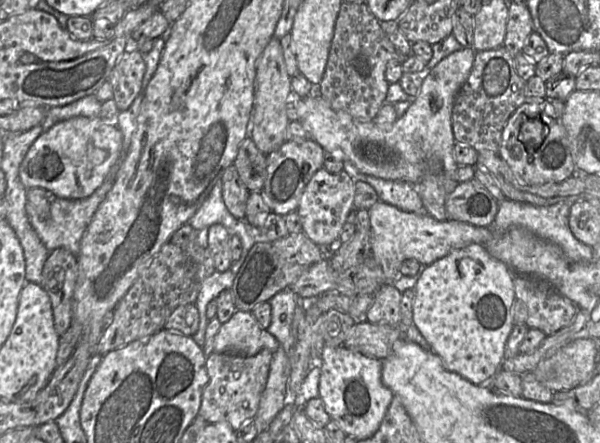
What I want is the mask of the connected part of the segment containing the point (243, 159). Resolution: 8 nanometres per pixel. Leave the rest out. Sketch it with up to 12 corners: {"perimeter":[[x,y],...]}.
{"perimeter":[[250,137],[233,165],[250,192],[261,192],[266,155]]}

